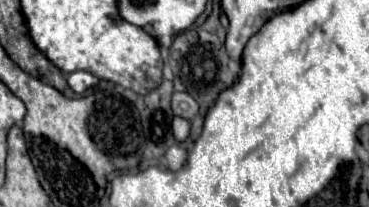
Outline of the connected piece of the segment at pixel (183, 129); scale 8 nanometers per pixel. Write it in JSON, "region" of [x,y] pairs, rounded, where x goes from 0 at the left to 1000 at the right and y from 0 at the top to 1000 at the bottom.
{"region":[[[474,565],[469,575],[469,652],[480,681],[501,681],[512,662],[512,585]]]}

